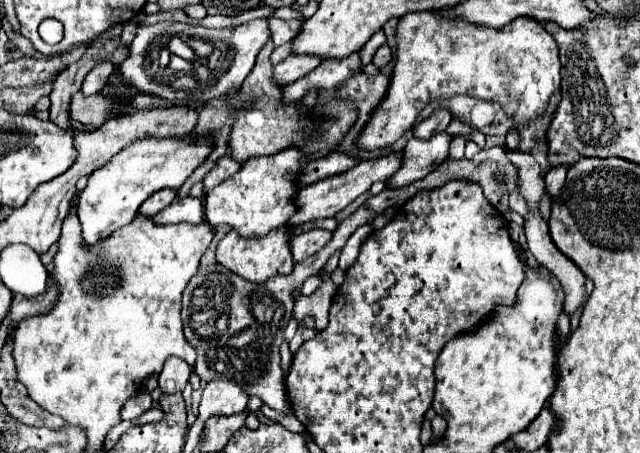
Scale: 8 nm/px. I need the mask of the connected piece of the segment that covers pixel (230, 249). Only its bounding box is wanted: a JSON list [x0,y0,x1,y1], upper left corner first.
[217,228,293,282]

